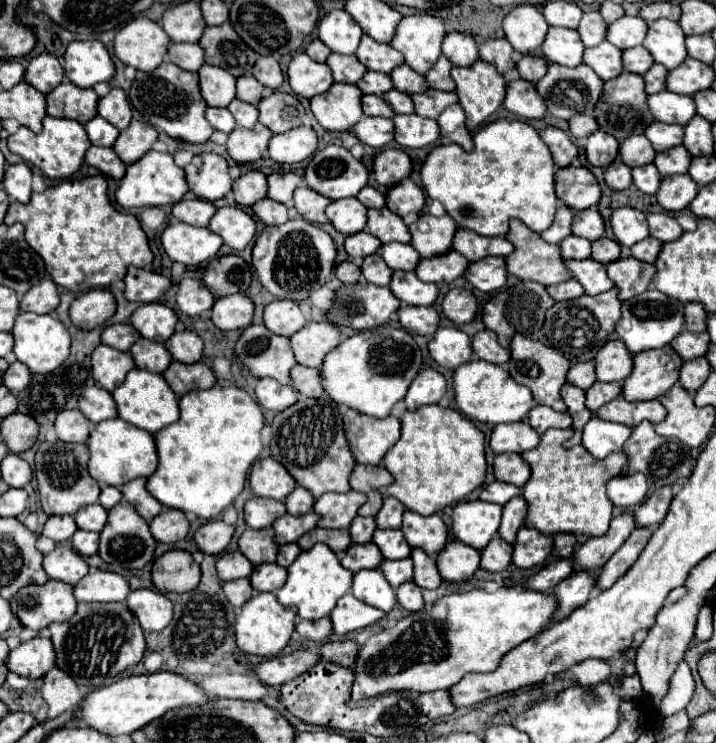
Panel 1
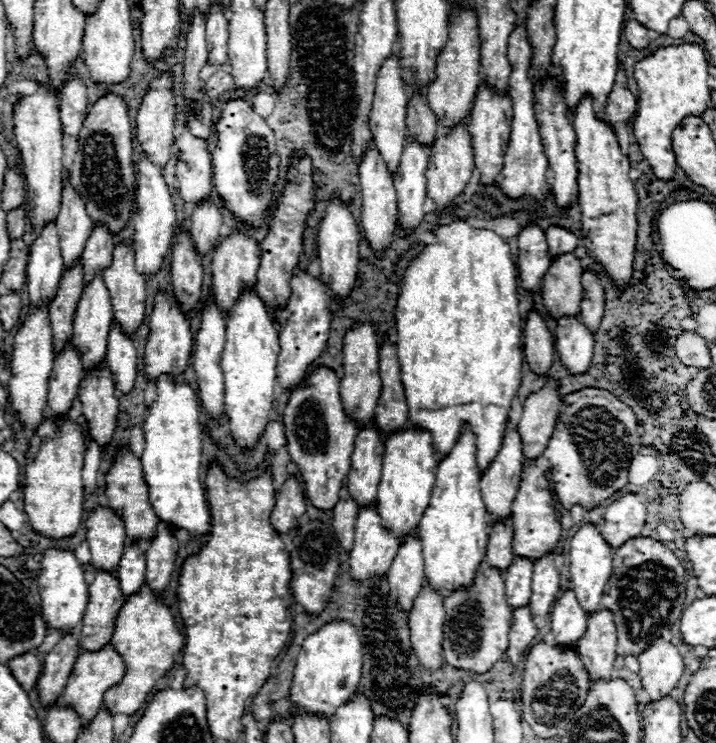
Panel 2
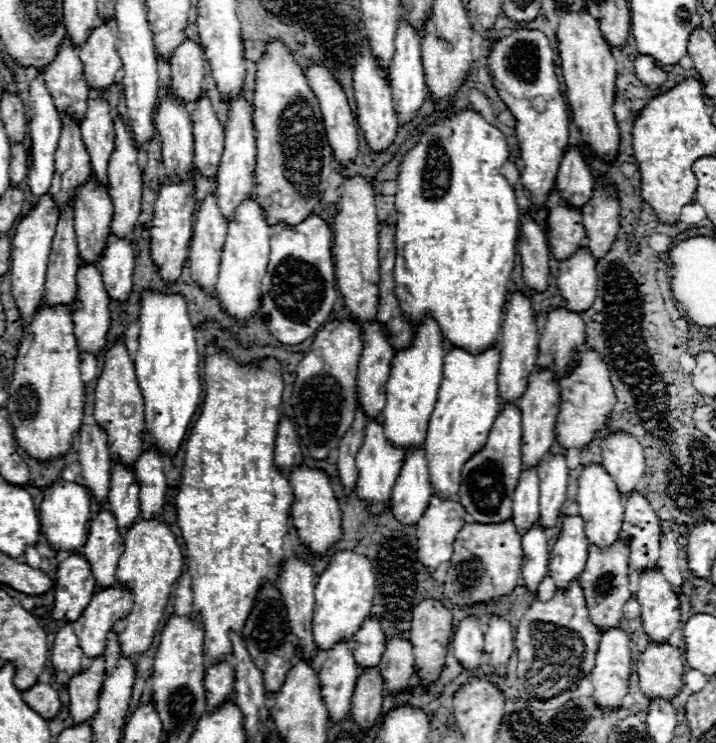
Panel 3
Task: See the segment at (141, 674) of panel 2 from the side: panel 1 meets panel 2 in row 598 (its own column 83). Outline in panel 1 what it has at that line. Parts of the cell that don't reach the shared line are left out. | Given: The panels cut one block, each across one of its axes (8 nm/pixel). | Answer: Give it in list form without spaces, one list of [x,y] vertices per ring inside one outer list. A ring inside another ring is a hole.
[[[52,116],[44,118],[44,130],[40,134],[34,134],[30,128],[20,126],[20,130],[8,138],[8,148],[14,154],[38,166],[52,180],[72,176],[82,166],[84,154],[90,146],[92,144],[88,140],[88,134],[84,132],[84,126],[80,122],[68,120],[68,118],[52,118]]]

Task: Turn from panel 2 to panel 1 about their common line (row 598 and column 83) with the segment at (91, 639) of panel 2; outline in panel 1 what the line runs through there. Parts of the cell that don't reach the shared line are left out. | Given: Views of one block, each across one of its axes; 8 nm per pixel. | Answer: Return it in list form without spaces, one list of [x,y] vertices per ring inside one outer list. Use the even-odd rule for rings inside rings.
[[[62,82],[46,98],[48,114],[56,118],[72,118],[86,124],[98,114],[98,96],[92,88],[78,88],[72,82]]]

